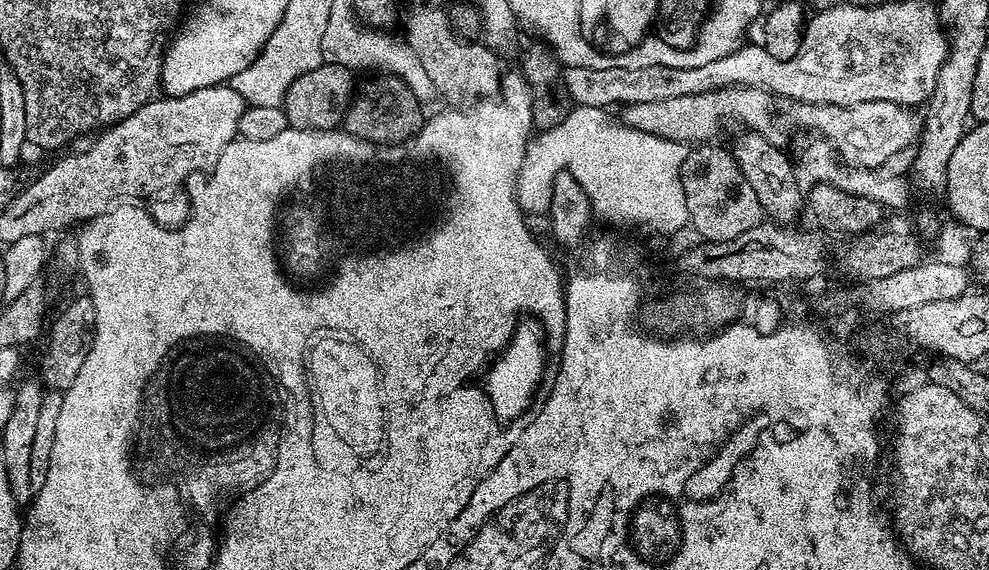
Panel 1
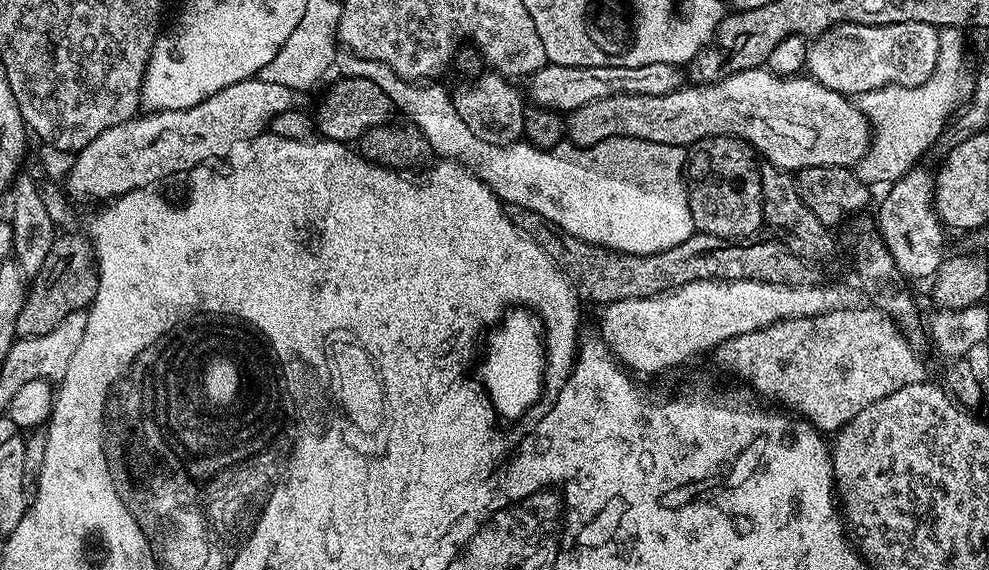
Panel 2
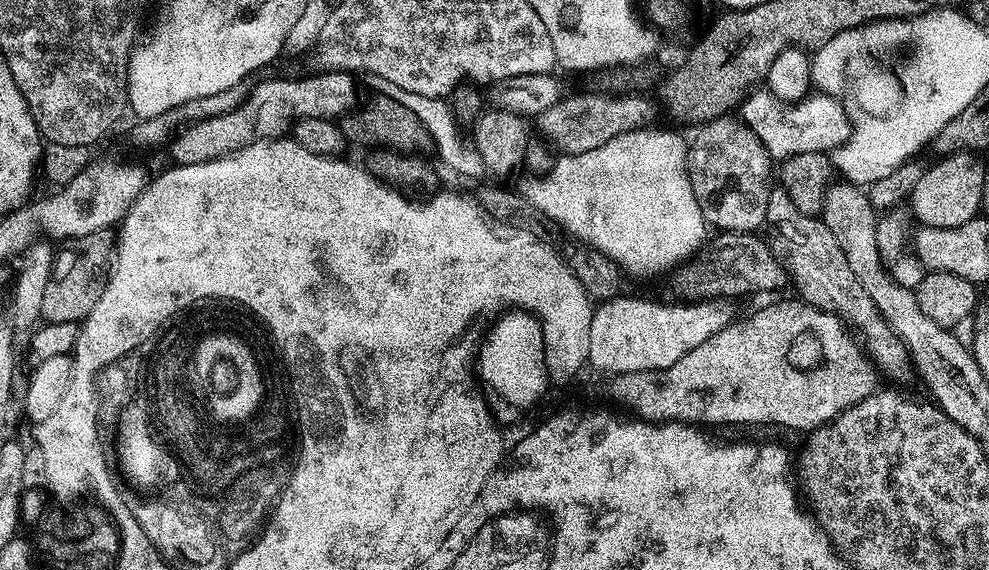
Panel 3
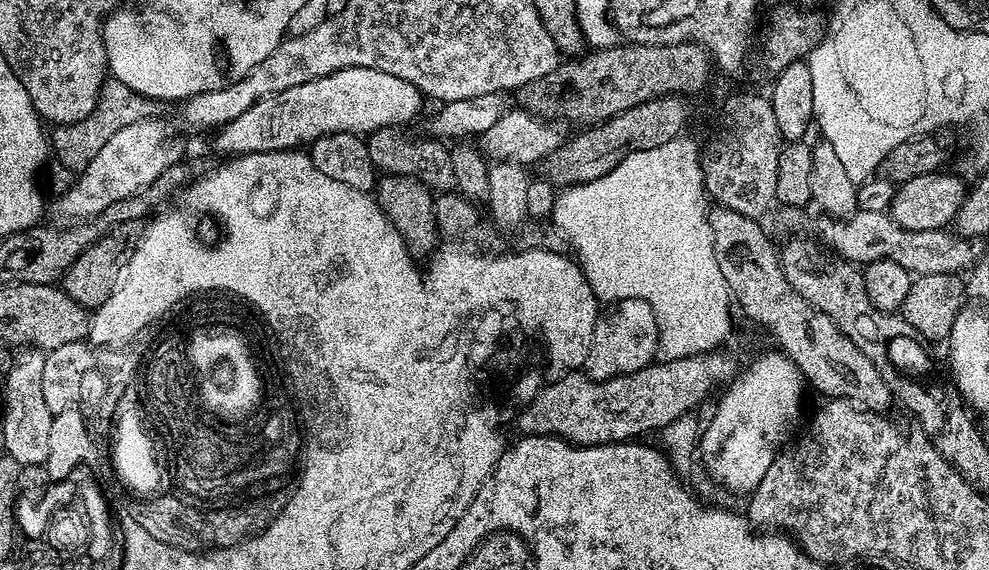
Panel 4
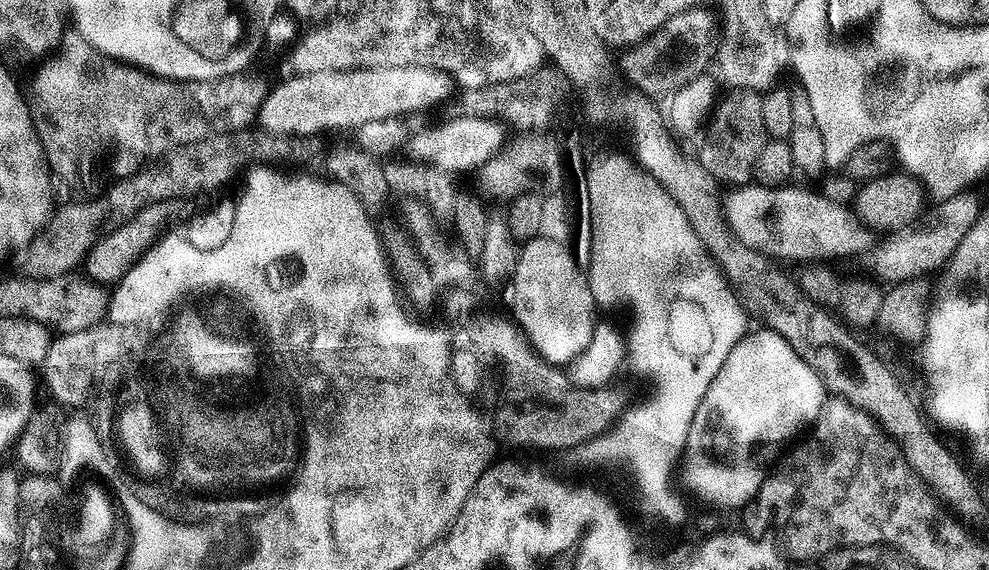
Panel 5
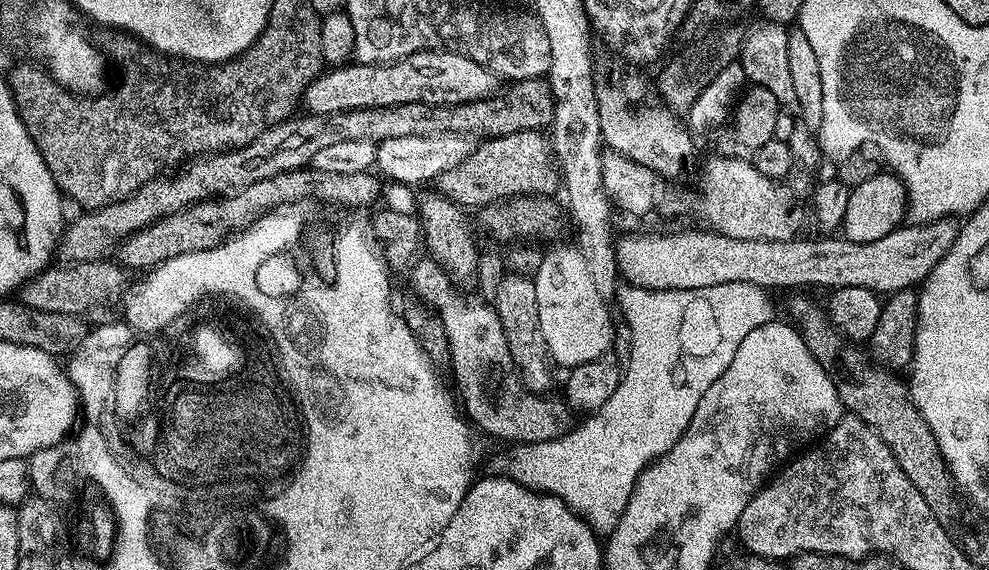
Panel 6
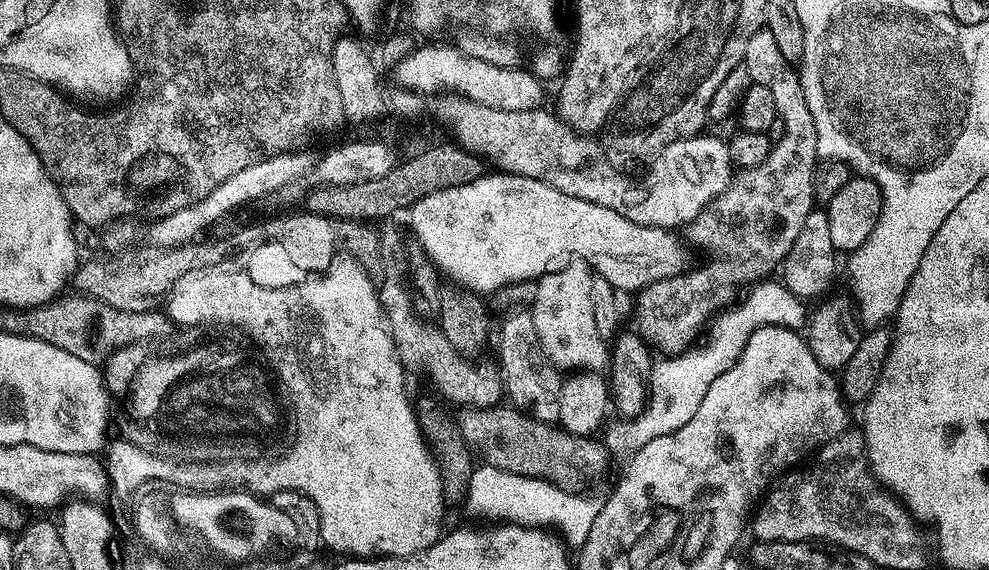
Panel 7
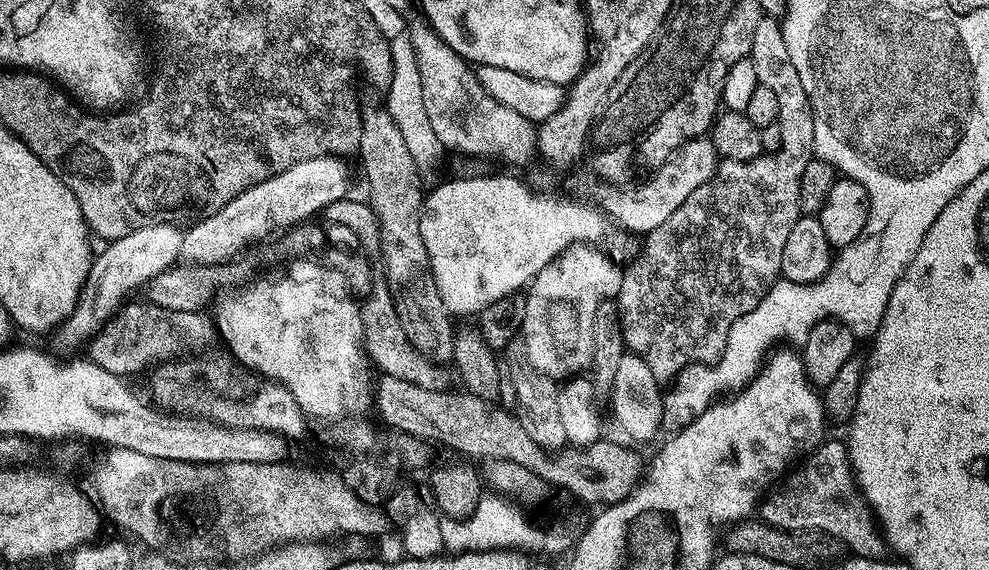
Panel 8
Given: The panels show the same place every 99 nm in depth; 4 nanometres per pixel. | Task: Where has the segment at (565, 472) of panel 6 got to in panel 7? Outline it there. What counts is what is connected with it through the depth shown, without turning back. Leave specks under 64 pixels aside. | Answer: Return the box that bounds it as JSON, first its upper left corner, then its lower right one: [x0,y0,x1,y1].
[462,278,806,550]

